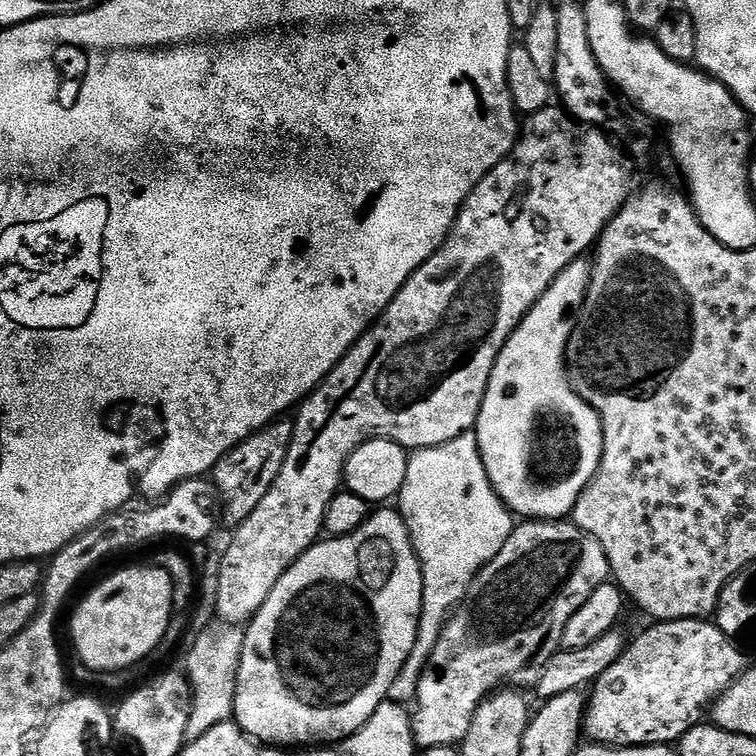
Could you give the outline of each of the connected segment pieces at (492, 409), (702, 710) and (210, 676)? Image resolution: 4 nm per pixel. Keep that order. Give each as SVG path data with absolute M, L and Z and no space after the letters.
M581 258L570 262L570 266L550 282L546 294L538 298L535 306L525 314L524 321L510 334L506 346L502 346L476 419L474 435L478 450L498 498L509 512L529 521L563 521L571 517L572 507L602 462L604 427L596 411L572 389L566 367L568 343L584 309L591 277L591 263Z
M711 619L662 620L651 625L591 685L585 709L583 735L593 745L614 748L643 748L649 744L671 745L705 719L710 705L731 688L733 682L750 667L750 660L740 653L737 641L727 636Z
M240 626L208 628L192 644L188 652L186 675L192 686L192 713L188 723L188 740L202 738L206 730L219 724L227 724L234 716L236 679L242 658L245 629Z

